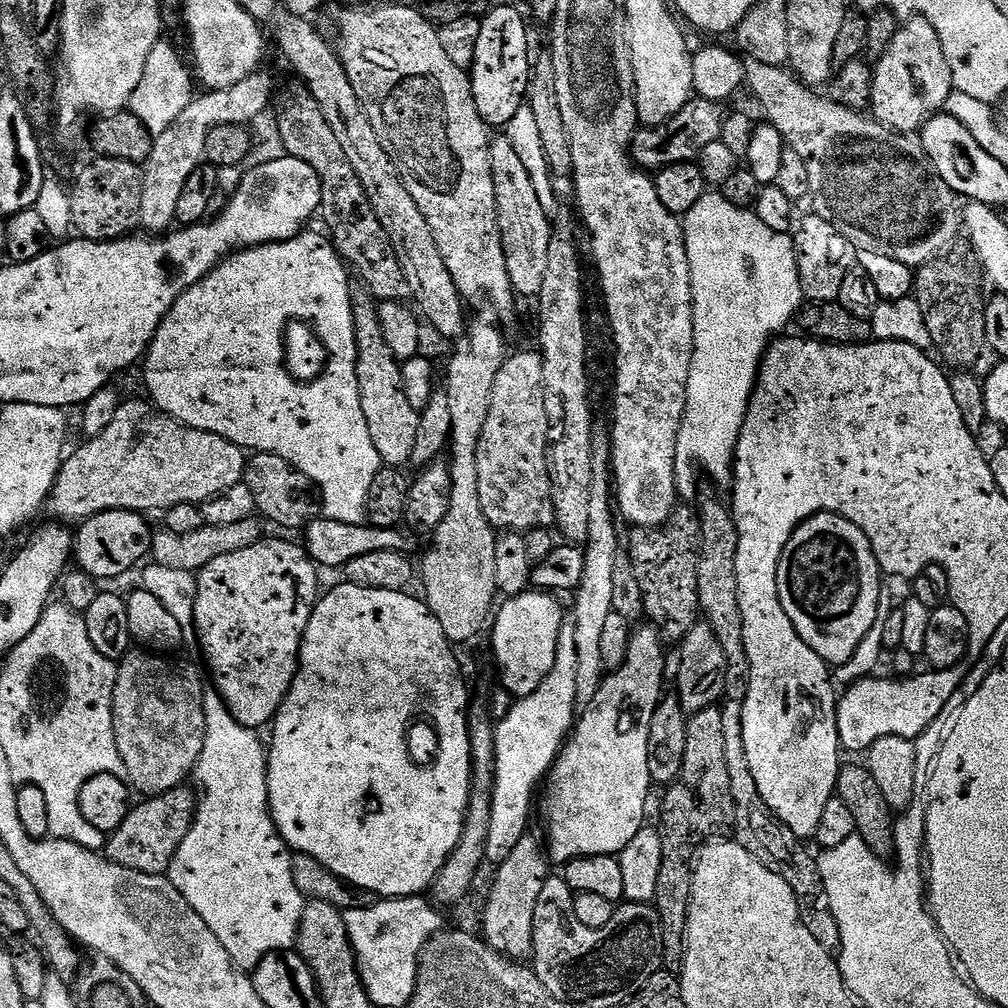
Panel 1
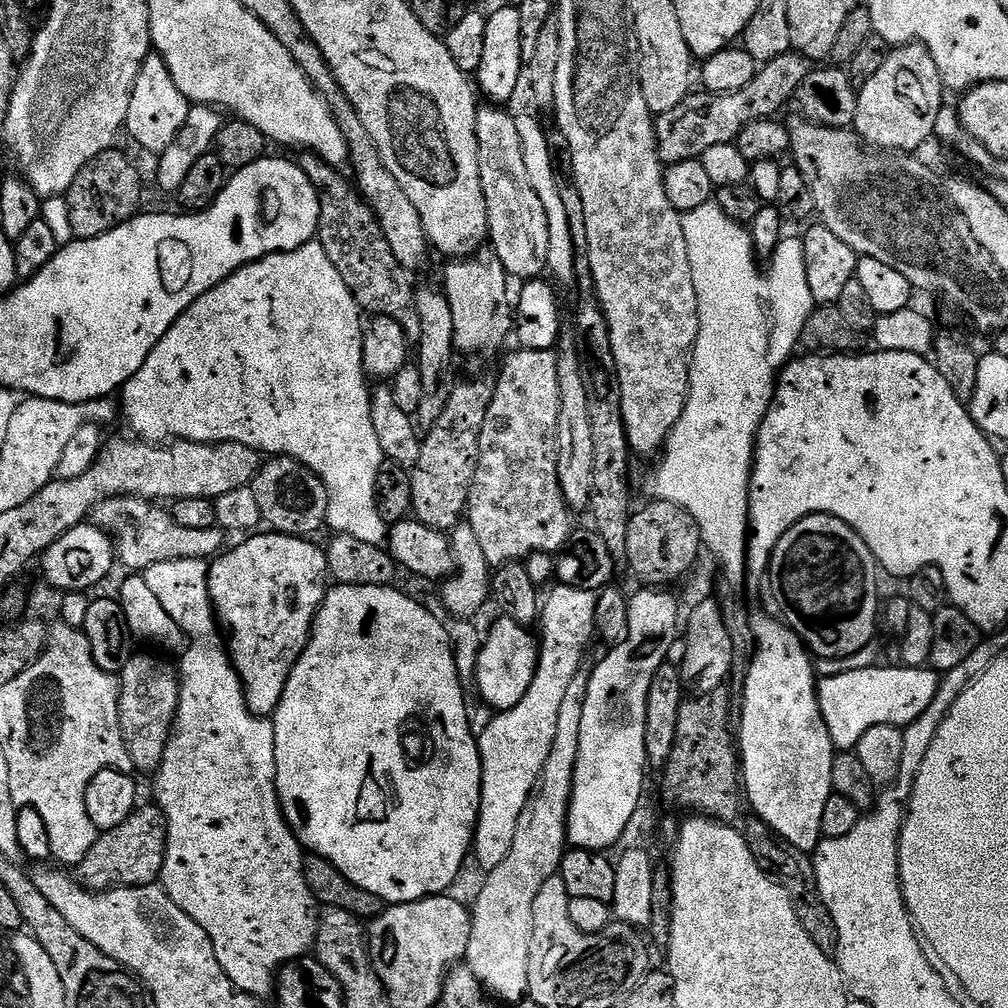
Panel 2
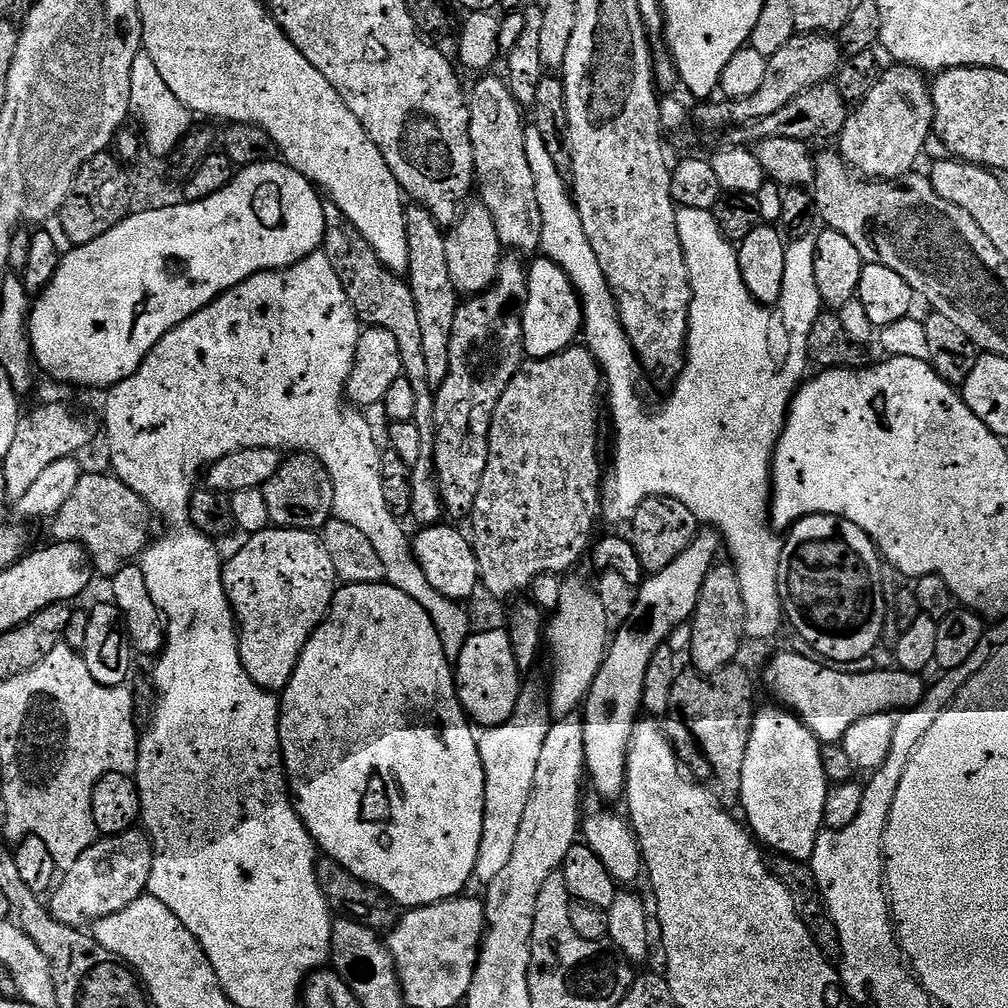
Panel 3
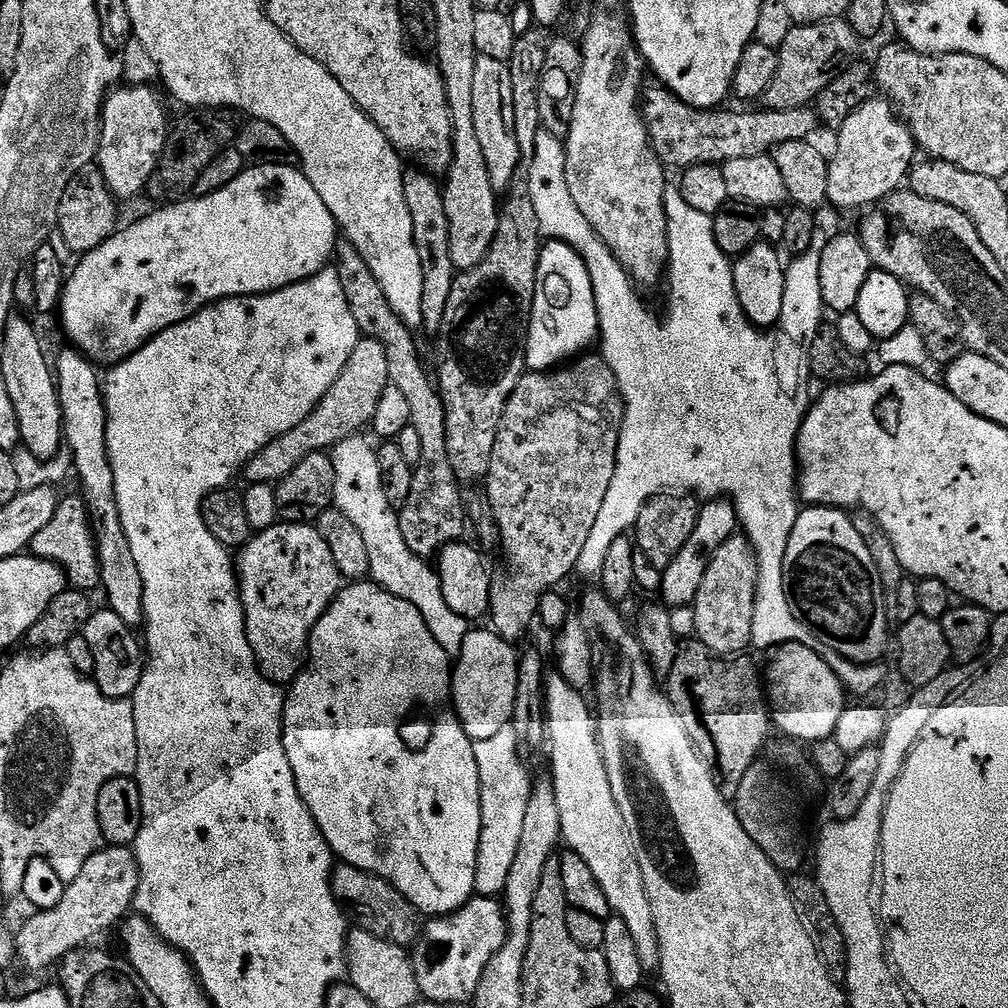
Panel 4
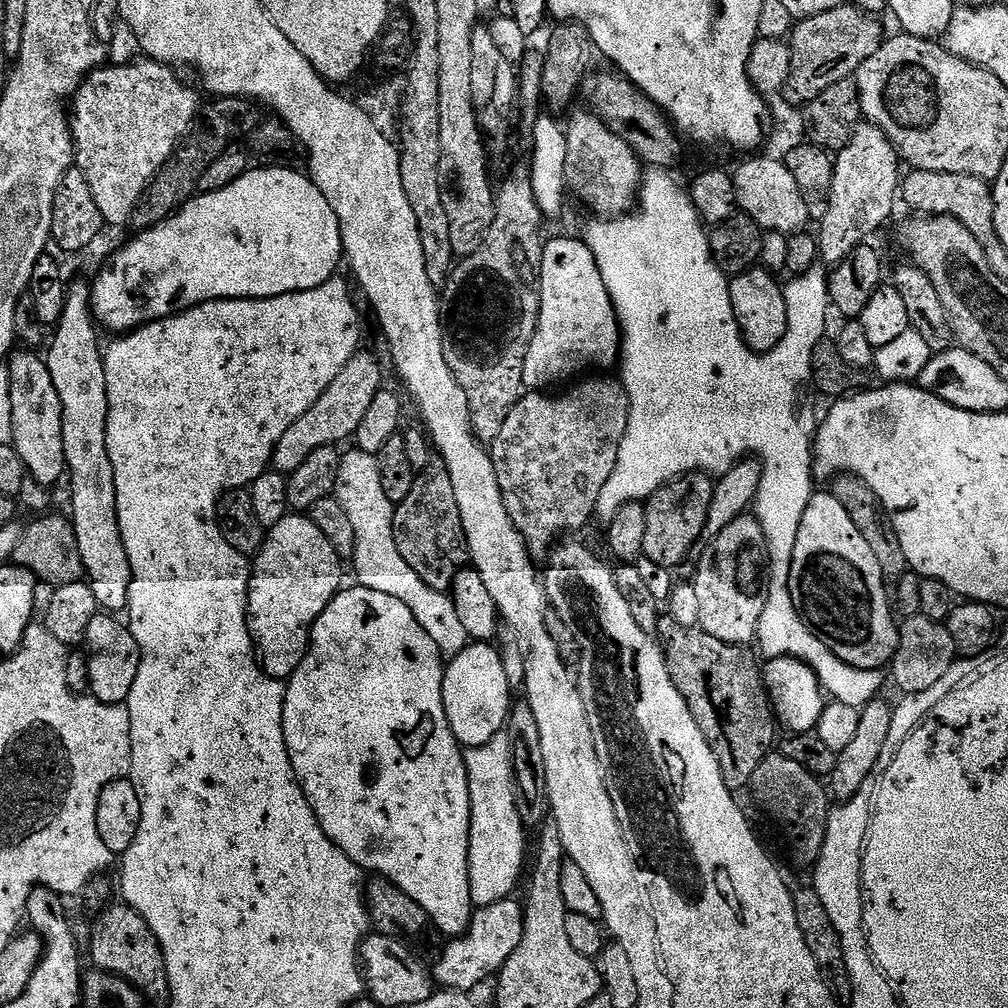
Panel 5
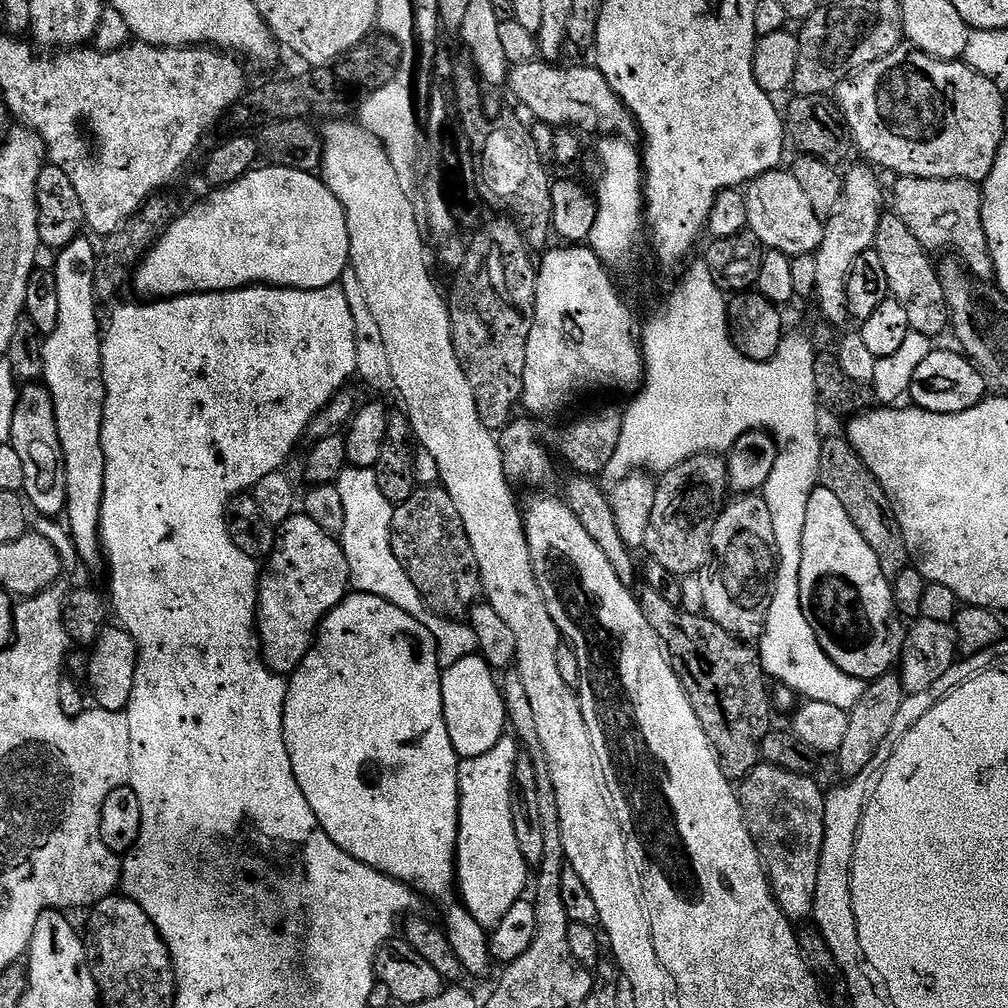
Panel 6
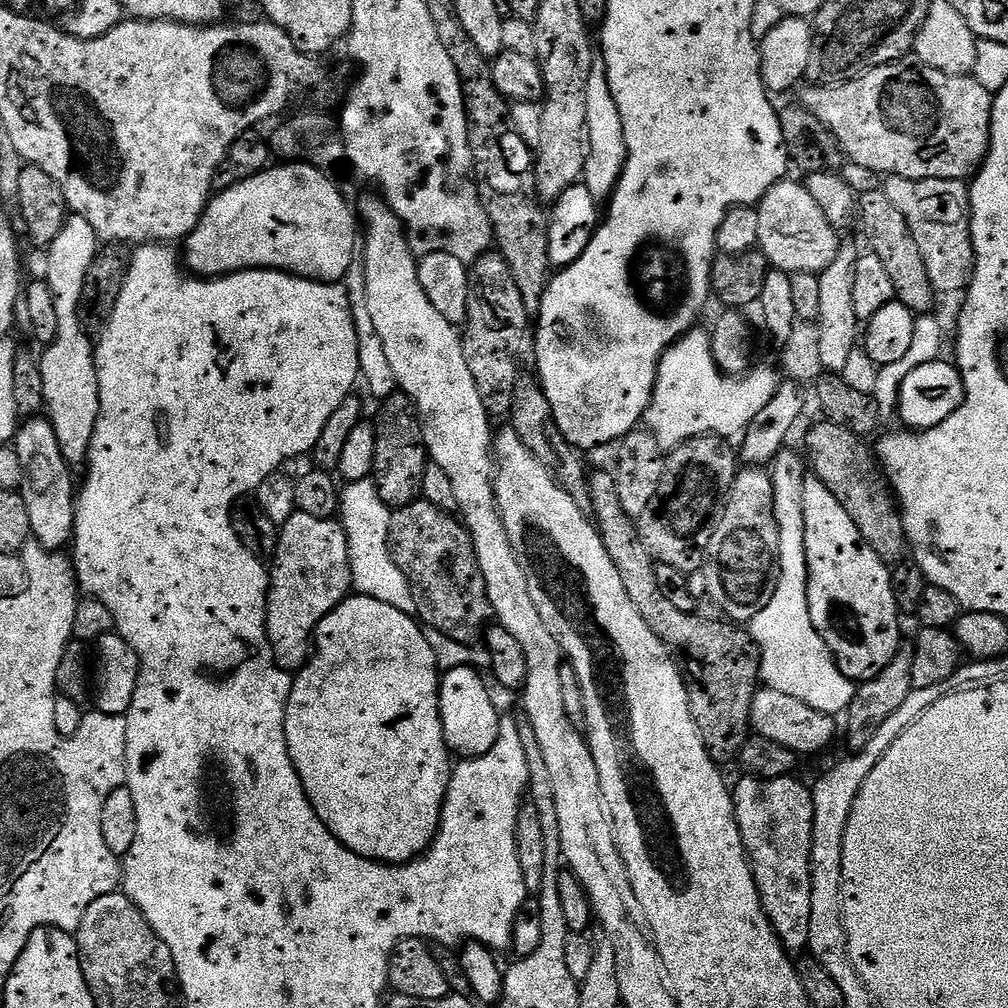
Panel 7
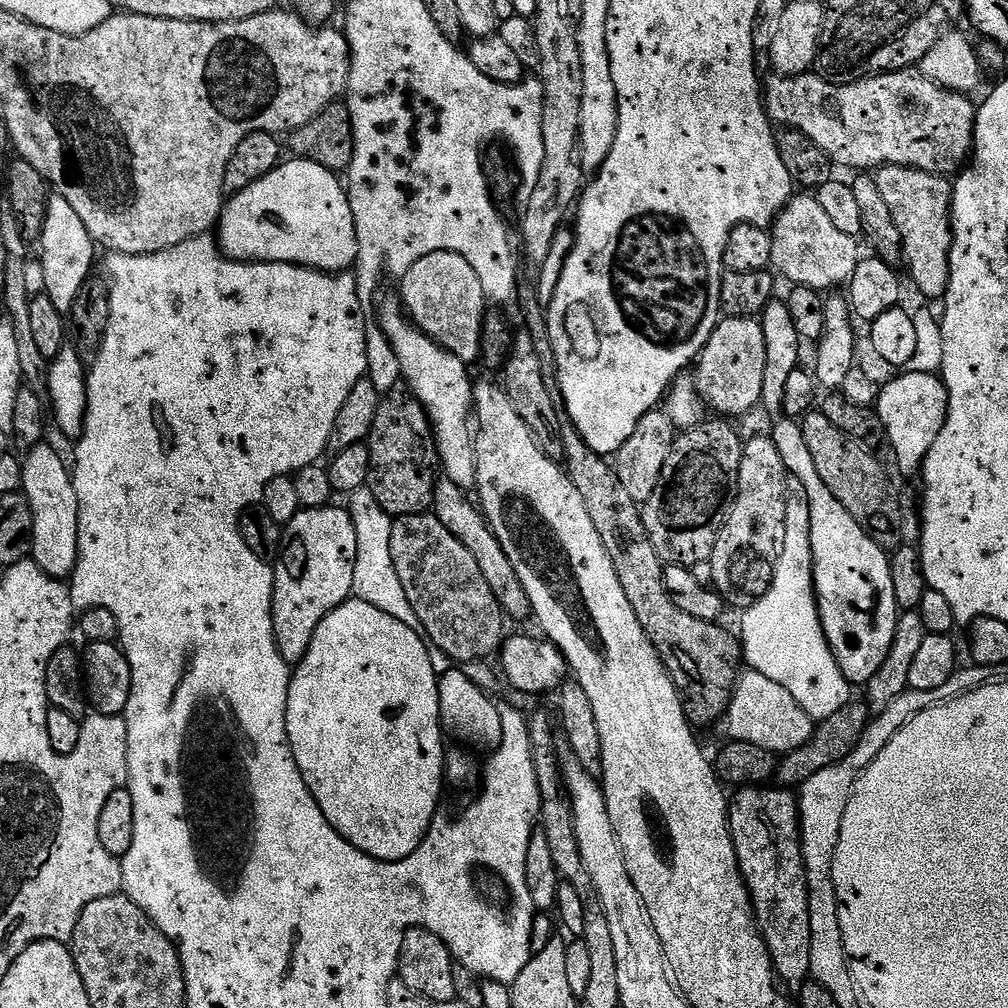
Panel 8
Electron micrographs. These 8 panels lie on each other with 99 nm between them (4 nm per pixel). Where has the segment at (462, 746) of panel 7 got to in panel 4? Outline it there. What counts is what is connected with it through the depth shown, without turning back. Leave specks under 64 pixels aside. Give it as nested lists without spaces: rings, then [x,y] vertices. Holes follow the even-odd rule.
[[[480,628],[477,632],[476,629],[469,631],[452,669],[452,707],[456,710],[460,725],[473,742],[494,738],[498,730],[511,725],[514,698],[518,694],[518,652],[495,630],[485,628]]]

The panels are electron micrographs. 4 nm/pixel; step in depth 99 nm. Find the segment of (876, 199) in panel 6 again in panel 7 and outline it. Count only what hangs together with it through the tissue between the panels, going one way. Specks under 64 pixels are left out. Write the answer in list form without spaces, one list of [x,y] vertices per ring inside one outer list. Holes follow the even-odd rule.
[[[848,246],[841,247],[834,262],[830,262],[830,266],[819,273],[822,286],[819,288],[819,313],[815,324],[819,331],[819,355],[823,371],[828,374],[843,373],[862,336],[862,322],[858,314],[854,314],[854,266],[857,259],[858,252]]]

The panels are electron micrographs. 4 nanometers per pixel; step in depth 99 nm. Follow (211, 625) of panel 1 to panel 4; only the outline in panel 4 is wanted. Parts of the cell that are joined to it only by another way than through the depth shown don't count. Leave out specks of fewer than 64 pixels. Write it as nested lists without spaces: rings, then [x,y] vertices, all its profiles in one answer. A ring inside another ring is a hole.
[[[278,522],[264,532],[255,533],[252,539],[239,549],[238,583],[240,601],[244,607],[244,633],[248,635],[261,674],[275,684],[291,685],[306,663],[308,637],[342,587],[342,577],[338,566],[334,566],[330,546],[326,546],[322,534],[311,523]]]

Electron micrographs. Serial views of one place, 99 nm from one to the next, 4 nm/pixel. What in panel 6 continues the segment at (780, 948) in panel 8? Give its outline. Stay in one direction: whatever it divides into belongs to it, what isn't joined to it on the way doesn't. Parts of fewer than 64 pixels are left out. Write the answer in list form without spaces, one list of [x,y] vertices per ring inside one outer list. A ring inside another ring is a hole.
[[[761,762],[738,784],[744,820],[760,852],[772,893],[793,922],[811,917],[822,838],[826,834],[826,792],[814,781],[812,776],[794,774]]]

